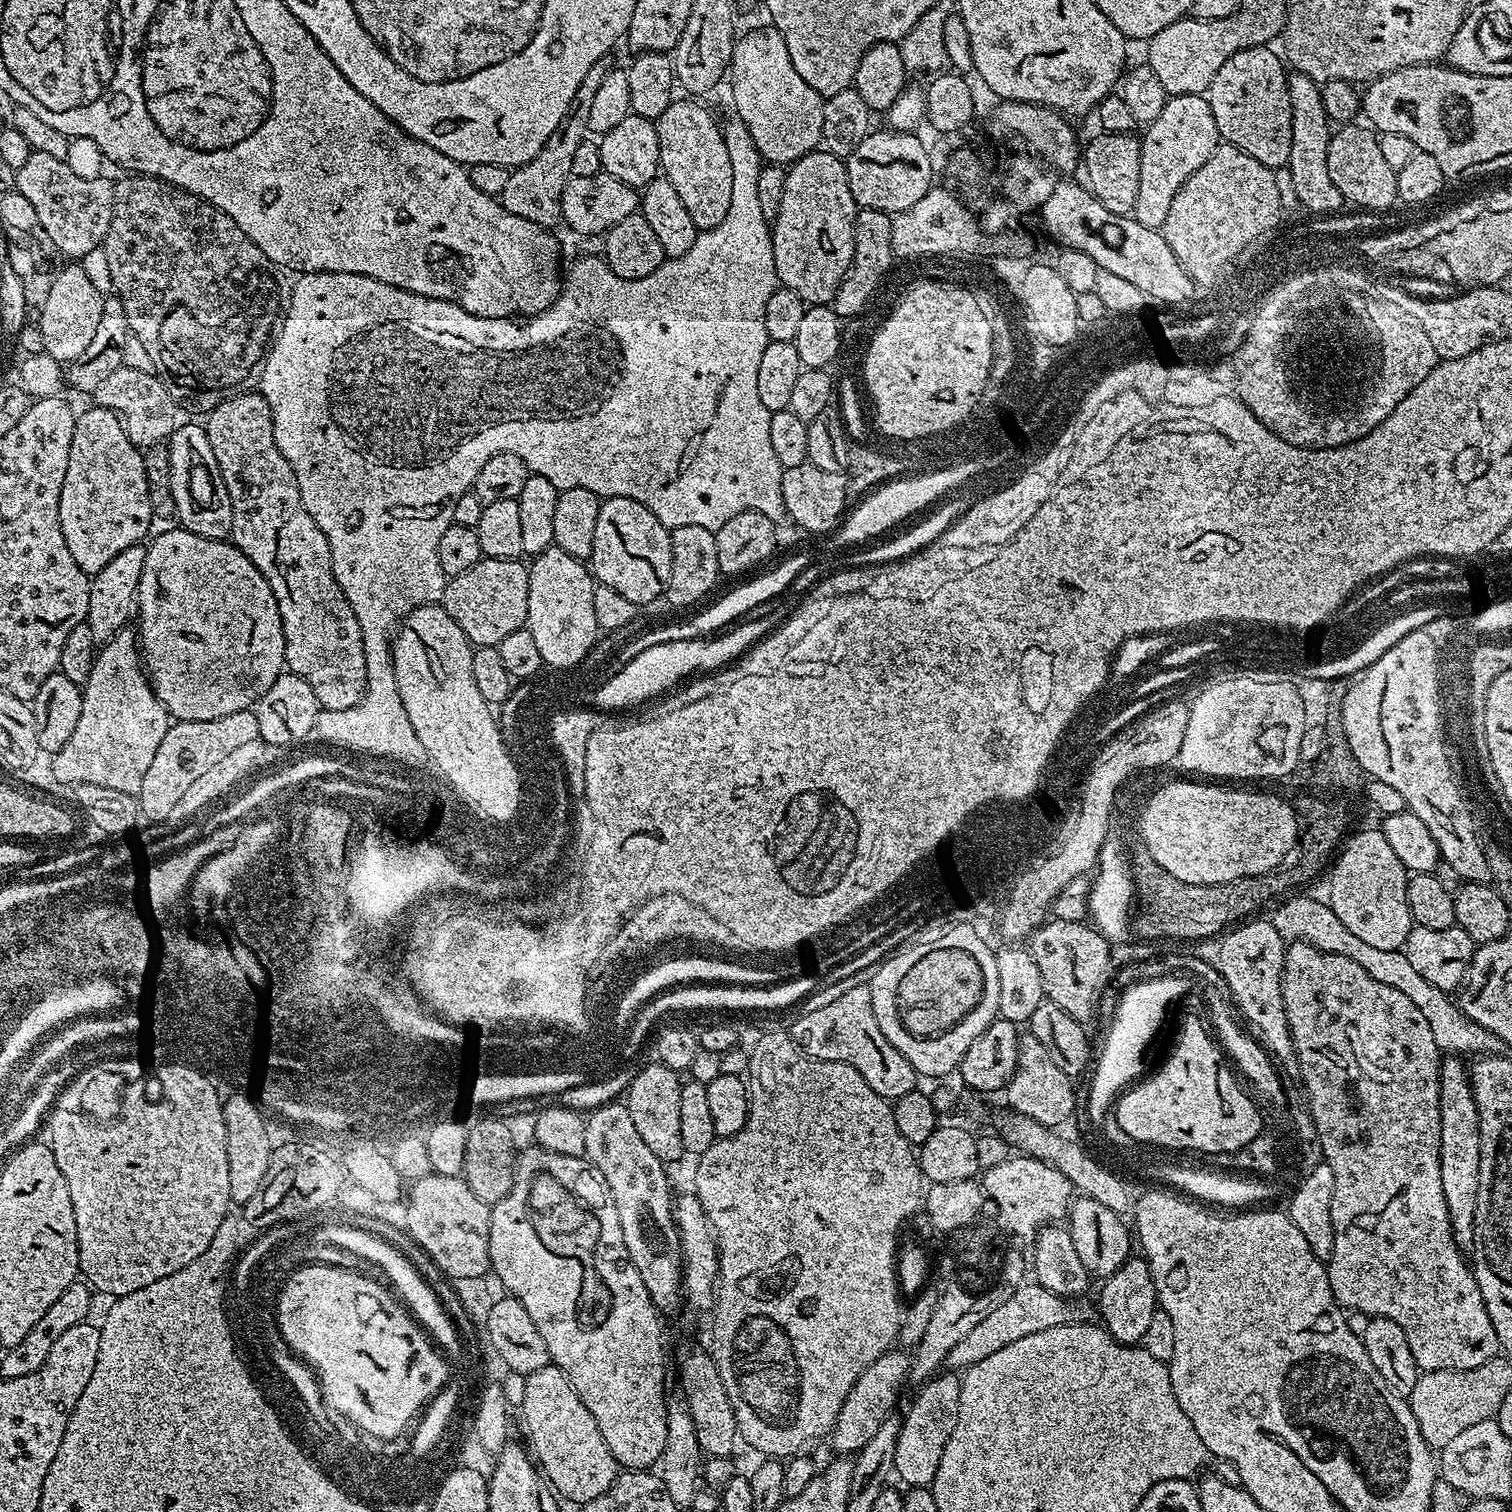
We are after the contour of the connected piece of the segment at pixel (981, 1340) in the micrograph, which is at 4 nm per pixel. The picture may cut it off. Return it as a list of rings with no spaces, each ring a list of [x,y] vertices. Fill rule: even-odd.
[[[1021,1282],[1011,1289],[1008,1297],[997,1299],[994,1310],[978,1322],[978,1326],[972,1327],[966,1333],[962,1342],[954,1345],[950,1350],[946,1364],[952,1370],[967,1370],[982,1358],[990,1358],[990,1354],[1002,1350],[1002,1346],[1010,1346],[1010,1342],[1018,1342],[1018,1338],[1026,1338],[1026,1334],[1038,1334],[1038,1330],[1050,1330],[1054,1326],[1063,1324],[1085,1323],[1088,1308],[1076,1298],[1059,1296],[1052,1290],[1046,1290],[1046,1286],[1035,1282]],[[1029,1283],[1029,1284],[1028,1284]]]

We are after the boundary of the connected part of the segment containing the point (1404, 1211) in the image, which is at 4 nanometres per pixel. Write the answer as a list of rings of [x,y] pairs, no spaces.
[[[1292,942],[1285,947],[1284,969],[1280,979],[1280,990],[1284,999],[1284,1005],[1286,1006],[1286,1018],[1290,1026],[1292,1045],[1296,1051],[1296,1068],[1298,1073],[1300,1072],[1301,1082],[1304,1083],[1304,1092],[1308,1095],[1308,1112],[1312,1115],[1310,1124],[1314,1129],[1314,1140],[1316,1144],[1317,1142],[1320,1143],[1320,1152],[1324,1155],[1321,1156],[1323,1163],[1328,1164],[1330,1170],[1334,1170],[1334,1198],[1330,1198],[1330,1222],[1334,1226],[1334,1250],[1326,1262],[1326,1267],[1328,1269],[1330,1290],[1334,1294],[1336,1303],[1345,1310],[1353,1308],[1354,1311],[1361,1312],[1364,1318],[1381,1316],[1382,1318],[1390,1318],[1390,1322],[1398,1322],[1398,1326],[1402,1326],[1402,1331],[1406,1333],[1406,1342],[1410,1342],[1410,1354],[1414,1354],[1414,1362],[1421,1372],[1433,1372],[1434,1370],[1474,1370],[1474,1366],[1482,1366],[1482,1362],[1490,1362],[1490,1358],[1501,1355],[1502,1352],[1498,1342],[1498,1334],[1494,1330],[1494,1322],[1490,1320],[1490,1314],[1486,1310],[1486,1302],[1482,1300],[1482,1290],[1476,1281],[1476,1274],[1472,1271],[1465,1253],[1455,1244],[1454,1234],[1451,1230],[1450,1214],[1447,1213],[1446,1199],[1442,1192],[1441,1171],[1439,1170],[1439,1078],[1442,1051],[1437,1042],[1434,1042],[1434,1033],[1430,1030],[1430,1025],[1426,1022],[1425,1015],[1418,1010],[1417,1006],[1414,1006],[1414,1003],[1410,1002],[1410,998],[1406,994],[1402,994],[1402,991],[1396,990],[1394,986],[1378,982],[1358,963],[1352,962],[1350,958],[1346,958],[1342,954],[1323,952],[1310,943]]]

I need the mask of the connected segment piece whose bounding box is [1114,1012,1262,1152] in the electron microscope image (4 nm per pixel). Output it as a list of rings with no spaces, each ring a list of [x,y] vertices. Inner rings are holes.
[[[1192,1012],[1181,1018],[1176,1041],[1173,1042],[1168,1057],[1161,1062],[1160,1069],[1153,1076],[1147,1076],[1133,1083],[1114,1104],[1118,1125],[1141,1146],[1157,1144],[1160,1148],[1189,1152],[1233,1152],[1239,1148],[1244,1149],[1251,1140],[1256,1139],[1261,1130],[1262,1121],[1255,1102],[1240,1089],[1240,1084],[1236,1081],[1237,1073],[1230,1067],[1221,1045],[1214,1039],[1205,1021],[1200,1021]]]

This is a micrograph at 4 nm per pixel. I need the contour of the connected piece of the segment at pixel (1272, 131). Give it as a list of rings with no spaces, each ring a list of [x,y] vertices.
[[[1268,46],[1247,48],[1230,58],[1214,74],[1207,90],[1210,110],[1220,131],[1221,141],[1258,158],[1262,166],[1280,170],[1290,158],[1292,141],[1292,103],[1288,93],[1286,64]]]

